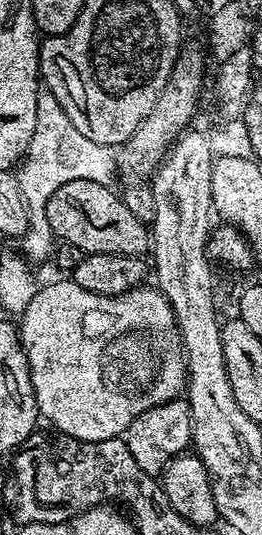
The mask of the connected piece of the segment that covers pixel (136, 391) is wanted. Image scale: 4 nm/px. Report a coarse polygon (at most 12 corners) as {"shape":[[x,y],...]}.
{"shape":[[71,278],[18,320],[57,433],[115,440],[188,383],[176,312]]}

